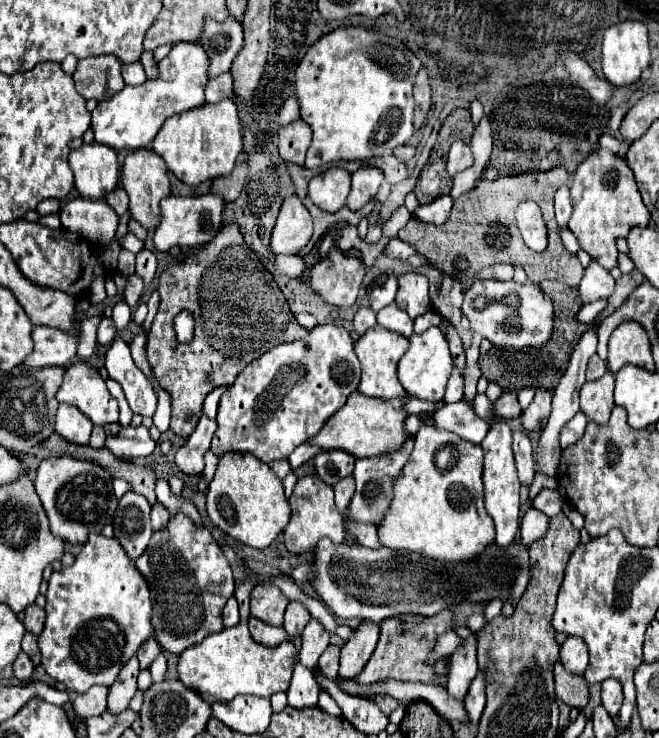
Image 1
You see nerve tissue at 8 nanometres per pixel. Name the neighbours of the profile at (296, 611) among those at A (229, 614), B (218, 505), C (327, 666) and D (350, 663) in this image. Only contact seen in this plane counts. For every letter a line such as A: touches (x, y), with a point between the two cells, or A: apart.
A: apart
B: apart
C: apart
D: apart

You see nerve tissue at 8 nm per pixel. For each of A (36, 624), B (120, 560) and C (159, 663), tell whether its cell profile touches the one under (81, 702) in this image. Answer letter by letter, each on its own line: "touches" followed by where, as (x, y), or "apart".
A: apart
B: touches (90, 688)
C: apart

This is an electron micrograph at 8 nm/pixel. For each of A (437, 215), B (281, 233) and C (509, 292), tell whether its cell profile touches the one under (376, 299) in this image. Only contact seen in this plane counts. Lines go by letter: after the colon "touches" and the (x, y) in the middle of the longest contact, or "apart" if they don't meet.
A: apart
B: apart
C: apart

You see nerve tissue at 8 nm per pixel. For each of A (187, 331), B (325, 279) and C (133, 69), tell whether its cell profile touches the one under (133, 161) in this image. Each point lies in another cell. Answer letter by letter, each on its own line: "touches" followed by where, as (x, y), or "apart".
A: apart
B: apart
C: apart

